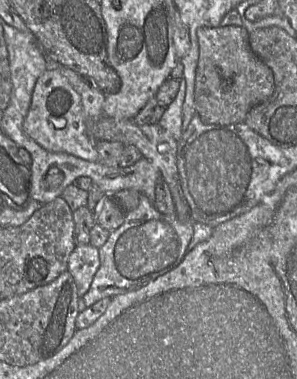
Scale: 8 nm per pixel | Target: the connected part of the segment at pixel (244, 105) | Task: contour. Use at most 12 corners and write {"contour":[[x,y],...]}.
{"contour":[[244,26],[200,27],[194,104],[243,123],[275,90]]}

